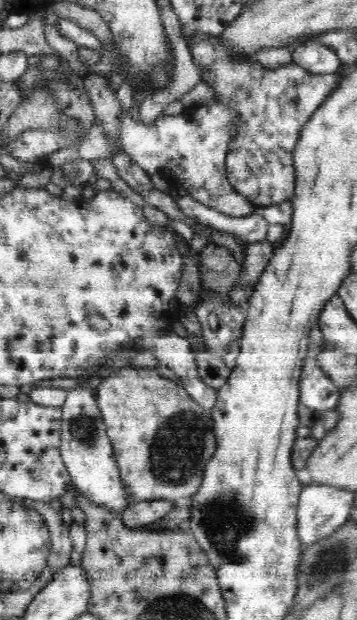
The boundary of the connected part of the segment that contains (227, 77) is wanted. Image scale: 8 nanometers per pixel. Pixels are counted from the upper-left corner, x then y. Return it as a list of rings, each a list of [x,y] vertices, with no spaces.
[[[220,35],[213,37],[194,37],[188,42],[189,51],[192,56],[194,66],[199,69],[199,75],[201,79],[212,87],[214,90],[214,100],[218,102],[224,102],[226,106],[229,106],[231,110],[237,112],[239,116],[239,125],[235,126],[235,137],[229,140],[228,152],[226,153],[226,174],[227,180],[232,185],[232,188],[241,196],[246,197],[255,206],[264,207],[280,204],[280,202],[291,201],[295,191],[295,169],[293,168],[293,150],[296,146],[300,131],[303,130],[308,119],[313,115],[313,112],[326,100],[326,97],[340,84],[341,75],[338,73],[332,74],[314,74],[307,71],[305,68],[298,66],[296,63],[290,63],[285,65],[278,65],[277,67],[263,67],[260,63],[254,61],[254,59],[246,59],[242,56],[234,55],[232,47],[228,43],[224,43],[220,39]]]

